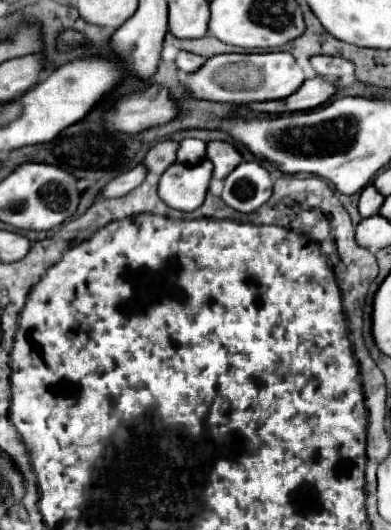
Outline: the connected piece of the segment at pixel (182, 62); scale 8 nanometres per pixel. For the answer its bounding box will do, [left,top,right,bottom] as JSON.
[175,51,205,73]

